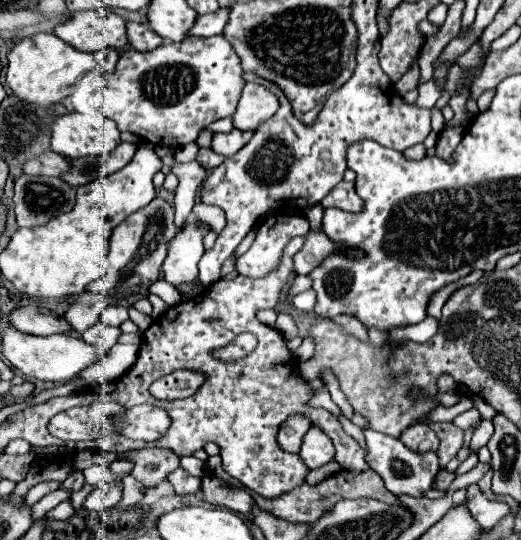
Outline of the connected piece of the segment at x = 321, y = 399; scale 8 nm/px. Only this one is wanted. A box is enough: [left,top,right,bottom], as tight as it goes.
[310,386,342,416]

